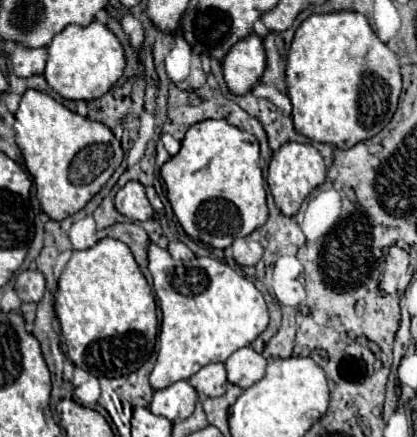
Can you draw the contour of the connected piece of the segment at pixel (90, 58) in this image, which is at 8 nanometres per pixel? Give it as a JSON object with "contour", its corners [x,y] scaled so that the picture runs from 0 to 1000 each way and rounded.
{"contour":[[[223,46],[213,59],[161,59],[113,105],[113,156],[103,165],[113,192],[161,229],[228,229],[295,174],[300,124],[281,82]]]}

